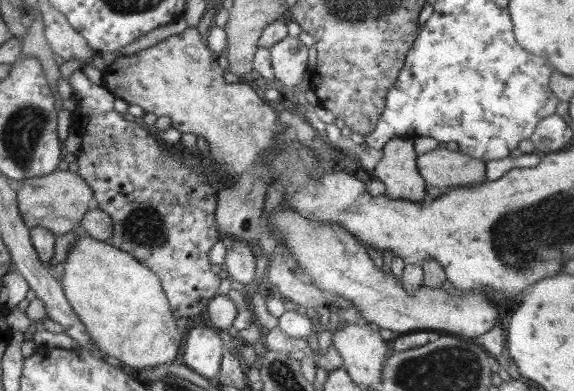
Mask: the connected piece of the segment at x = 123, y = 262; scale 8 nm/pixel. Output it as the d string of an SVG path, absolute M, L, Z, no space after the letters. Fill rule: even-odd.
M80 234L79 240L71 246L65 261L64 274L60 281L70 306L85 324L87 333L104 355L121 361L137 369L155 369L161 363L176 363L181 355L181 345L185 335L179 334L168 299L161 282L153 271L139 263L129 253L120 251L112 243L93 239L89 234Z

